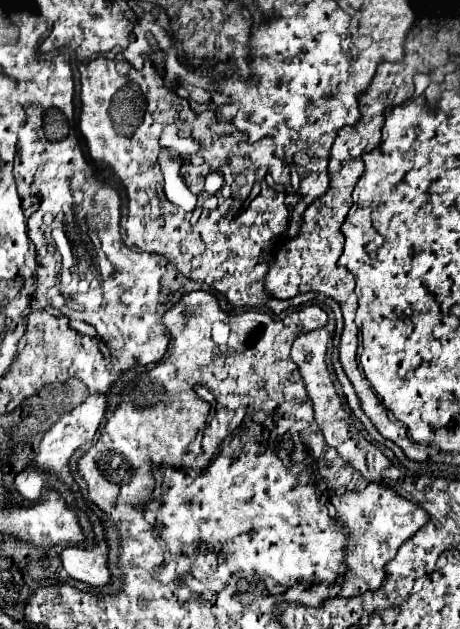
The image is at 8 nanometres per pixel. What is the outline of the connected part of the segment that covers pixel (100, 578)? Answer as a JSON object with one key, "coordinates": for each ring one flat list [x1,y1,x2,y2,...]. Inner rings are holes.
{"coordinates":[[93,513,89,514,89,518,94,532,94,547,64,548,60,560,70,578,92,586,102,586,110,582,110,572,107,567,108,547,100,519]]}

